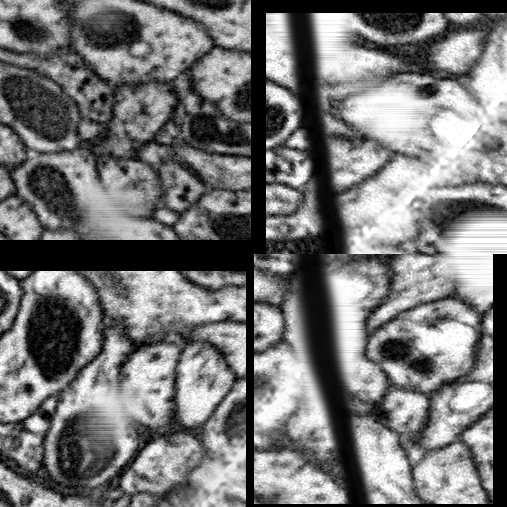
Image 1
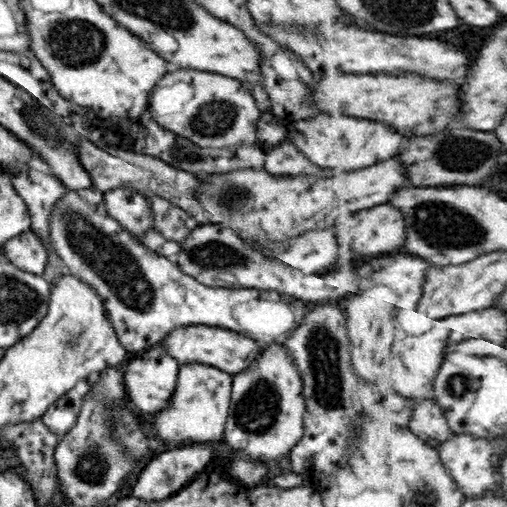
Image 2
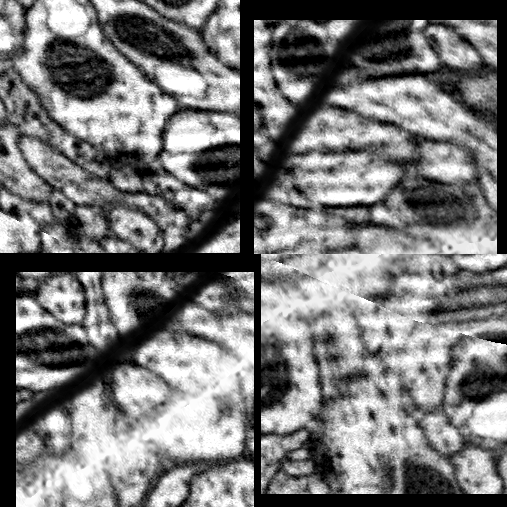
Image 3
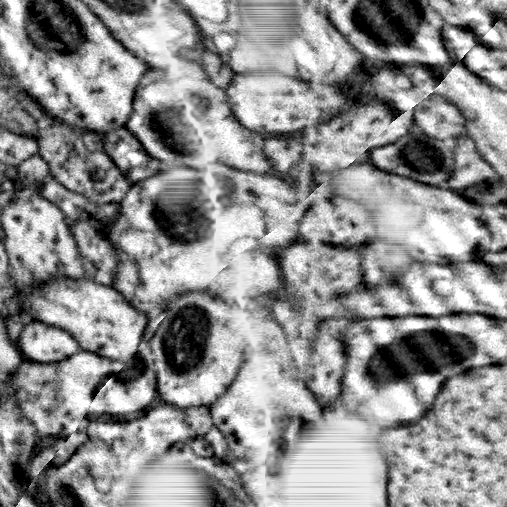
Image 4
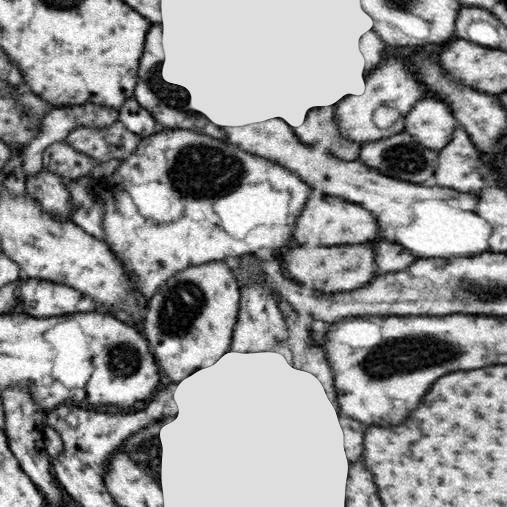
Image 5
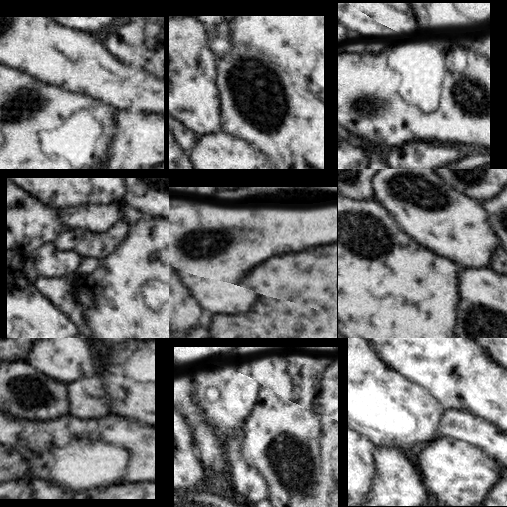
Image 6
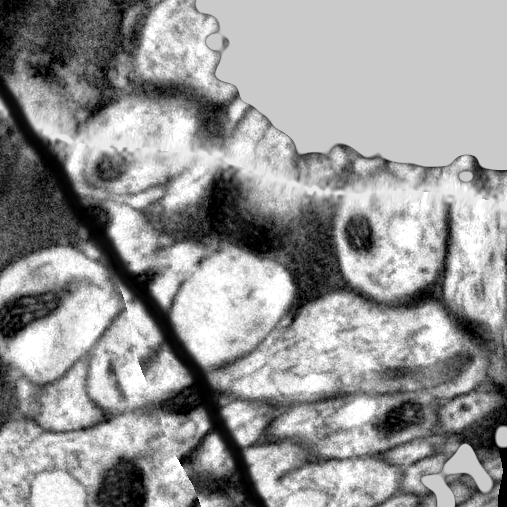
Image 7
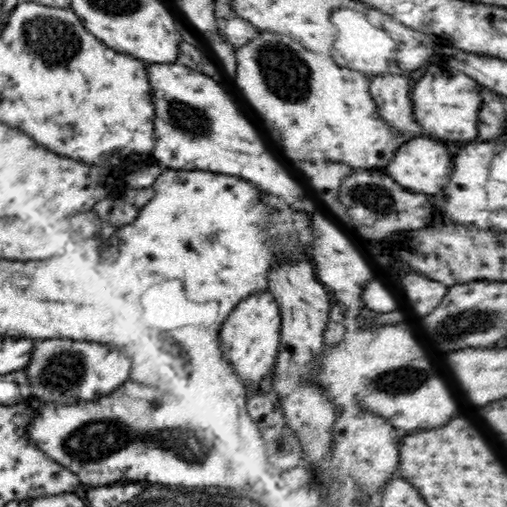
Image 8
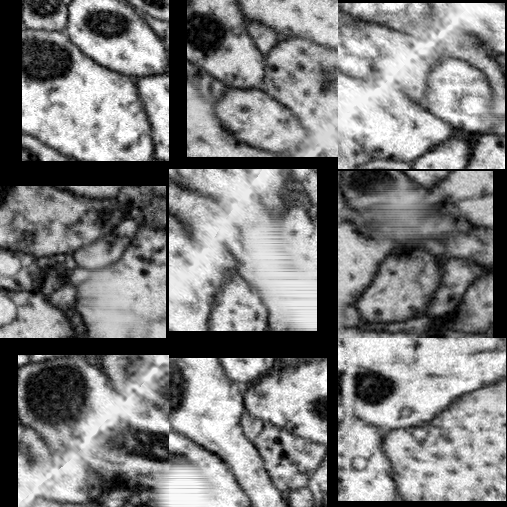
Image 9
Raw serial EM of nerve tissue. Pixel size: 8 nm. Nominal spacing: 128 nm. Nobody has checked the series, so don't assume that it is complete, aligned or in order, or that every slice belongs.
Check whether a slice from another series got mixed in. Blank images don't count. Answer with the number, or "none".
7

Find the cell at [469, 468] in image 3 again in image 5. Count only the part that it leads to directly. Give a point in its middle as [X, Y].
[358, 490]

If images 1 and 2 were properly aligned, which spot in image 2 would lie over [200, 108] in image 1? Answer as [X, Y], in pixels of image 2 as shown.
[168, 124]

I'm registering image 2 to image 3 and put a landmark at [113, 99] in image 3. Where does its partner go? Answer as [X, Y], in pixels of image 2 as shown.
[100, 69]

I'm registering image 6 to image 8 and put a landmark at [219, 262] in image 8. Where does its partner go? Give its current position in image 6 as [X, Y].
[1, 155]

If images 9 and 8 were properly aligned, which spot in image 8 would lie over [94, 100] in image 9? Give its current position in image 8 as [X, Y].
[92, 84]

